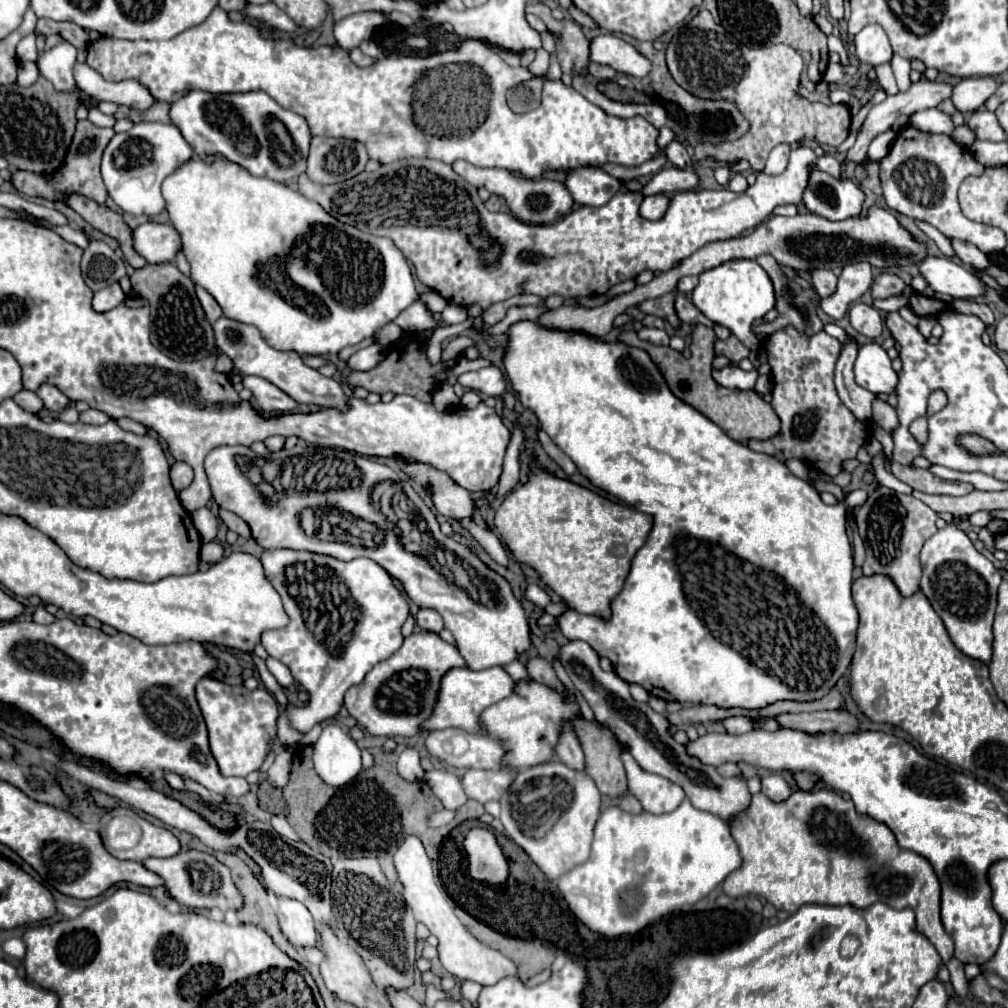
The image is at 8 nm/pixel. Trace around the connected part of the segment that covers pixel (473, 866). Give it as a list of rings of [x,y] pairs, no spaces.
[[[472,828],[464,840],[468,872],[486,884],[502,886],[508,878],[508,858],[502,854],[494,834],[486,828]]]

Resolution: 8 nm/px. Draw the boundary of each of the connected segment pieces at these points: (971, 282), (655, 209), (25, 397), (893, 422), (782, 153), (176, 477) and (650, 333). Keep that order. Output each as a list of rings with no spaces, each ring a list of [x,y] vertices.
[[[926,256],[920,262],[920,276],[928,284],[922,296],[928,298],[934,298],[938,292],[952,298],[976,298],[984,292],[980,278],[950,258]]]
[[[656,194],[656,196],[646,196],[642,206],[640,206],[640,214],[646,218],[646,220],[660,220],[666,210],[668,210],[668,204],[670,204],[670,198],[666,194]]]
[[[20,390],[20,392],[16,392],[16,394],[12,396],[12,400],[14,400],[20,408],[24,408],[26,412],[36,414],[38,410],[42,410],[42,400],[36,396],[36,392],[30,392],[30,390]]]
[[[878,396],[874,398],[874,402],[872,402],[872,418],[884,428],[884,430],[888,430],[888,432],[892,432],[894,428],[898,428],[898,416],[896,416],[896,410],[888,404],[888,402],[884,402],[884,400],[880,400]]]
[[[786,144],[776,146],[770,152],[770,158],[766,162],[764,172],[766,174],[782,174],[786,170],[786,166],[788,166],[788,156],[790,156],[790,146],[786,146]]]
[[[176,462],[172,468],[170,468],[170,480],[172,480],[172,486],[176,492],[184,490],[186,486],[190,486],[194,478],[194,472],[190,466],[186,466],[184,462]]]
[[[642,328],[638,332],[638,338],[640,340],[648,340],[652,344],[658,344],[658,346],[666,346],[670,342],[668,334],[664,330],[658,330],[658,328]]]

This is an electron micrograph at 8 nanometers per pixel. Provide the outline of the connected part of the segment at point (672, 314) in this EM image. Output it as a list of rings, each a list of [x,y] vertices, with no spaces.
[[[668,292],[656,300],[646,300],[642,302],[638,308],[644,312],[644,314],[654,314],[658,318],[664,318],[668,322],[678,322],[678,316],[676,316],[676,310],[674,310],[674,298],[676,298],[676,292]]]

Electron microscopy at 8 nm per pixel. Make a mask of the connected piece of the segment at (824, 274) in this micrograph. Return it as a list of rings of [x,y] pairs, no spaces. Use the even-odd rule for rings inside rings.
[[[810,270],[812,272],[812,284],[814,284],[814,290],[822,296],[822,298],[828,298],[836,292],[836,284],[838,284],[838,278],[834,276],[832,270]]]

